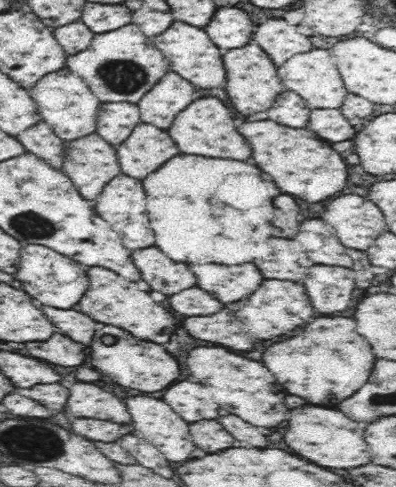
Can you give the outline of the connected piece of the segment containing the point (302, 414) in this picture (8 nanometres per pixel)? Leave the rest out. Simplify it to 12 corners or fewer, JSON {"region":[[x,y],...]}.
{"region":[[340,410],[290,412],[284,440],[324,468],[370,462],[366,424]]}

